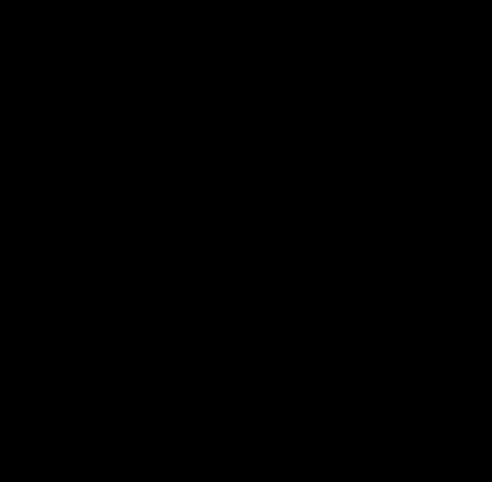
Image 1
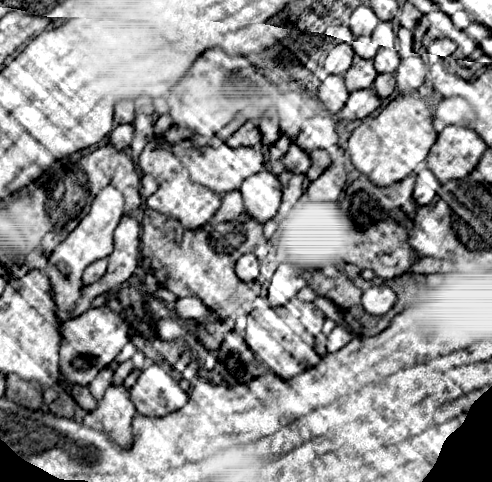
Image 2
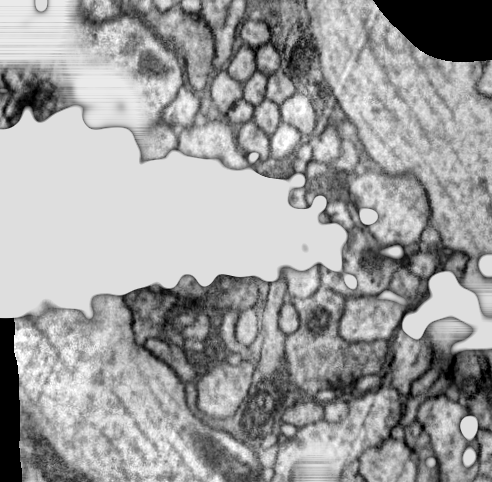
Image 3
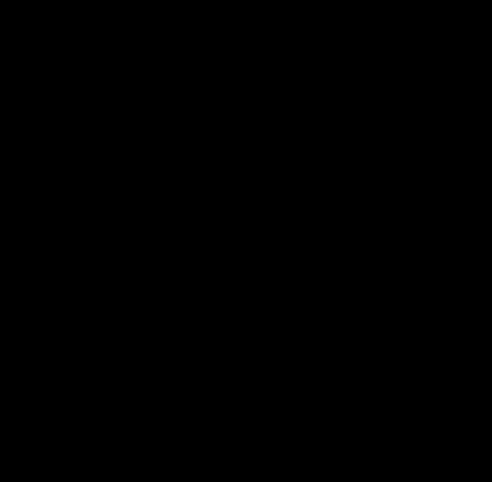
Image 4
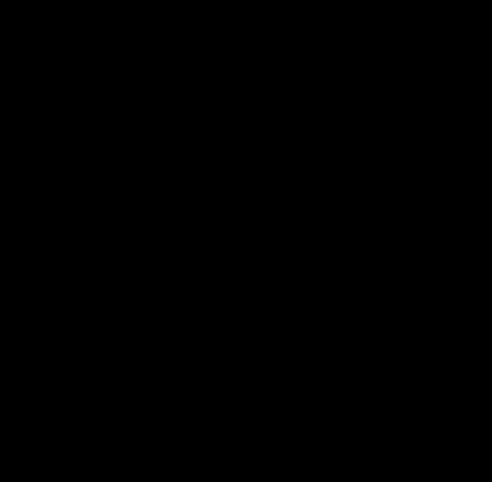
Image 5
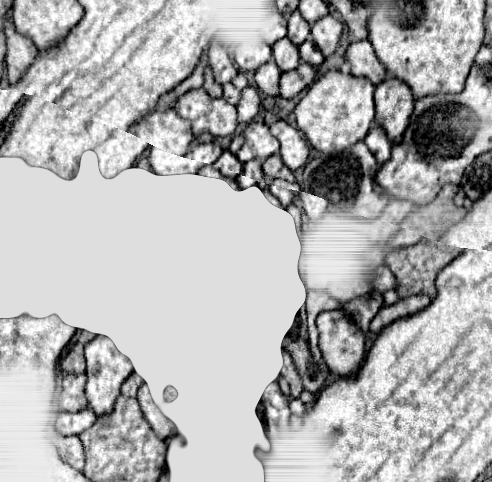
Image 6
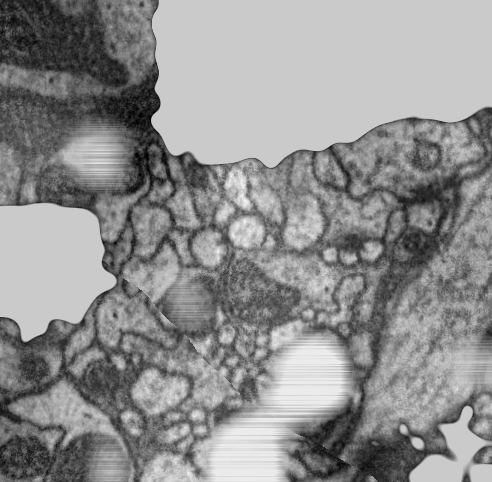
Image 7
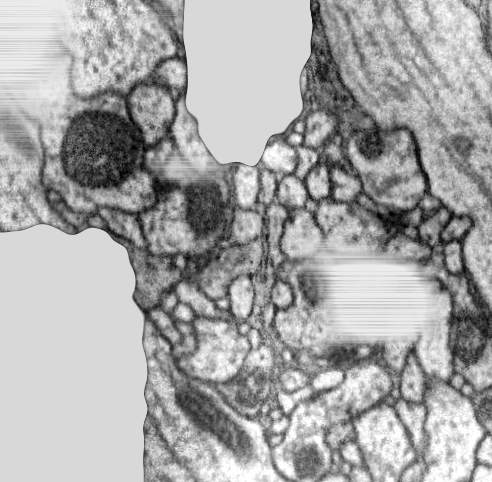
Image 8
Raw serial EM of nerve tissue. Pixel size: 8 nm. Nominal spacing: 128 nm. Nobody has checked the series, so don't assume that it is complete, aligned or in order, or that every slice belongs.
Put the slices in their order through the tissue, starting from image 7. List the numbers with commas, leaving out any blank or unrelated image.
7, 2, 8, 3, 6

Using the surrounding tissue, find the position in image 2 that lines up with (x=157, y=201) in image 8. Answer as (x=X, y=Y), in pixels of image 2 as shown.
(x=401, y=235)

